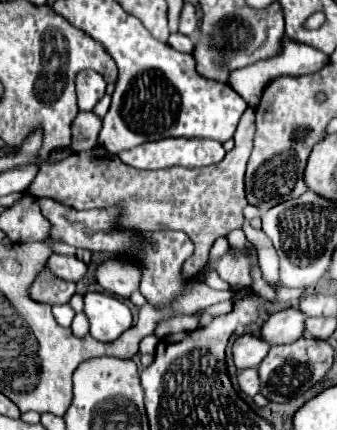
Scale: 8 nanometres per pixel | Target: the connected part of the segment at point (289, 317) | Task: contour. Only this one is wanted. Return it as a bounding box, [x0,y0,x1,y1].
[260,308,306,346]

